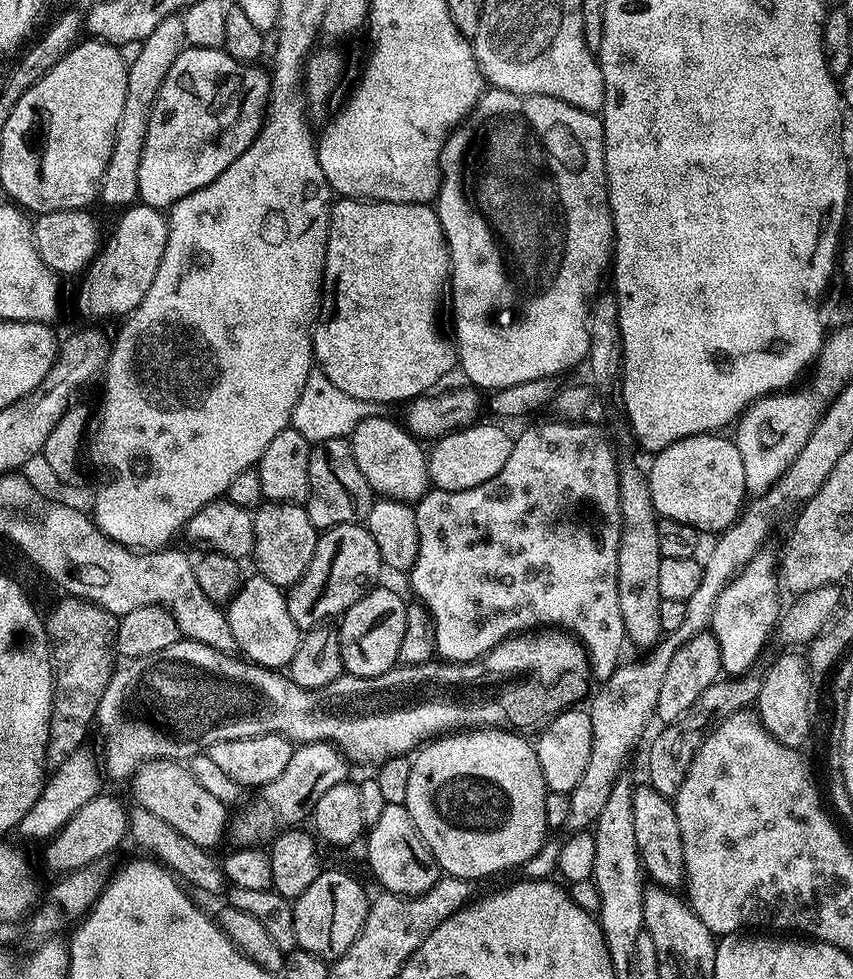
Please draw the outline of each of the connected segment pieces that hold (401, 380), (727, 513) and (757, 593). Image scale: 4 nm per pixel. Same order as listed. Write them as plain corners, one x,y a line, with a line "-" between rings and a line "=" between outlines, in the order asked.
340,198
331,205
328,213
328,241
326,242
326,262
324,263
324,286
322,289
322,295
320,298
320,306
318,309
318,315
316,317
315,325
312,329
312,354
315,363
318,365
319,371
326,374
326,378
330,378
330,382
334,382
334,386
338,386
338,390
346,390
346,394
350,394
350,398
358,398
359,400
365,400
367,404
379,404
381,406
387,406
387,404
396,404
399,400
403,402
414,401
417,397
423,397
425,394
431,393
436,383
447,374
451,368
455,369
458,364
458,357
453,341
448,340
440,333
440,295
445,295
446,285
450,280
450,265
448,263
448,243
444,237
444,231
442,226
438,222
438,214
435,207
431,203
427,204
395,204
394,202
386,202
385,200
354,200
351,198
=
705,434
703,436
687,436
682,438
678,442
674,442
670,446
666,446
658,453
655,453
651,457
652,469
647,469
646,479
648,482
648,489
650,490
650,498
652,504
656,508
657,513
663,519
666,520
677,520
678,522
686,522
690,526
694,526
700,533
708,534
719,534
725,532
727,528
740,517
742,509
746,504
746,470
742,470
742,454
738,454
738,446
728,437
724,437
724,434
=
767,554
755,556
740,575
731,580
726,590
722,590
714,606
710,631
718,644
721,669
729,677
739,678
753,671
756,658
782,615
780,596
782,597
782,592
778,587
778,564

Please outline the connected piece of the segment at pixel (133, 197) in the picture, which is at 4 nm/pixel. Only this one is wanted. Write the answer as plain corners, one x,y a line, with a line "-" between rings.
175,15
158,22
154,30
140,44
138,58
128,65
128,85
126,86
126,102
122,106
122,118
118,118
118,130
114,134
114,150
110,150
110,162
106,162
106,174
100,179
98,193
99,203
108,208
123,210
137,203
138,162
142,160
142,146
146,140
146,130
150,122
152,107
156,94
170,66
174,66
174,58
189,47
186,30
182,30
180,16

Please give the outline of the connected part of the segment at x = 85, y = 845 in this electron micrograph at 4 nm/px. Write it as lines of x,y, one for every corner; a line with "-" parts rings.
107,794
95,796
43,845
45,866
55,874
67,874
103,861
103,856
110,855
129,835
129,815
129,809
124,809
118,797

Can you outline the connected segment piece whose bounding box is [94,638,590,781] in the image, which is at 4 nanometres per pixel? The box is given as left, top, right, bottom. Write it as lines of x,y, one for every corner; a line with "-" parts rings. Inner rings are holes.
182,638
174,642
174,646
166,646
166,650
158,650
158,654
129,660
123,665
125,668
117,667
113,671
106,694
102,694
102,702
98,702
94,721
95,731
100,731
100,740
104,743
102,772
107,779
109,776
112,780
127,781
141,766
155,760
188,762
219,740
250,738
270,732
280,732
300,744
312,744
316,740
335,742
349,753
365,752
374,762
379,762
389,756
411,753
433,734
463,726
539,730
558,713
579,705
583,701
580,699
589,695
590,665
583,647
571,639
548,640
545,644
527,644
524,640
527,639
504,640
469,664
429,662
412,667
397,666
381,676
341,674
327,688
309,690
300,688
279,671
261,668
244,658
235,660
235,655

